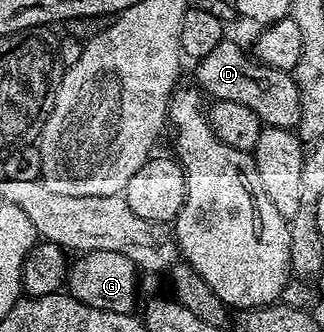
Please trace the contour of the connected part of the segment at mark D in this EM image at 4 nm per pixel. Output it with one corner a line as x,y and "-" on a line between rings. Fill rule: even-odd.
222,41
197,64
197,83
210,100
235,101
235,105
247,105
261,118
265,127
296,128
301,122
301,94
296,78
290,72
267,67
252,54
249,55
237,43

